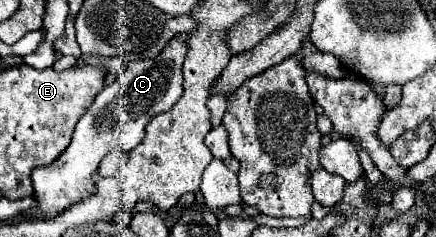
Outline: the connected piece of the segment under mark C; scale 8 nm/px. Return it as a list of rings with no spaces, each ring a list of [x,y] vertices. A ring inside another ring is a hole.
[[[174,37],[156,59],[146,59],[142,63],[128,63],[128,69],[112,83],[106,85],[94,99],[92,107],[76,123],[72,143],[66,151],[46,167],[36,167],[32,171],[34,197],[38,199],[38,211],[30,213],[34,217],[56,217],[70,205],[82,201],[94,193],[92,175],[96,173],[102,157],[112,149],[132,151],[142,143],[146,135],[146,125],[150,119],[162,111],[168,111],[182,97],[182,63],[186,59],[186,43]]]

